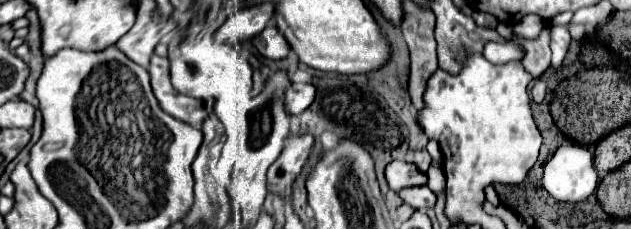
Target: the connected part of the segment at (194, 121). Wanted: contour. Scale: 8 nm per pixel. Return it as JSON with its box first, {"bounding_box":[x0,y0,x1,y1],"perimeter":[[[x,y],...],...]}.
{"bounding_box":[150,56,208,128],"perimeter":[[[152,56],[152,60],[150,60],[150,84],[152,84],[152,92],[154,92],[160,108],[166,114],[170,114],[172,118],[200,128],[202,122],[208,118],[204,104],[196,98],[180,94],[170,84],[168,66],[170,66],[170,60],[162,58],[162,56]]]}

